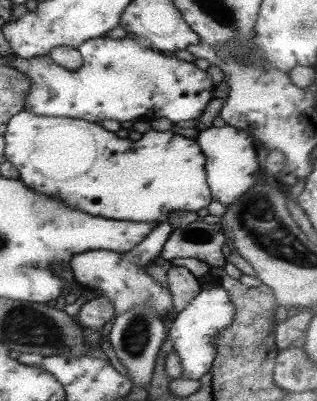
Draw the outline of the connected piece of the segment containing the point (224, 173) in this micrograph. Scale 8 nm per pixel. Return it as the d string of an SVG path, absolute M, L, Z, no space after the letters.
M226 124L210 126L199 132L198 145L205 155L207 184L214 200L230 207L239 197L262 180L268 151L261 147L261 141L250 132Z

